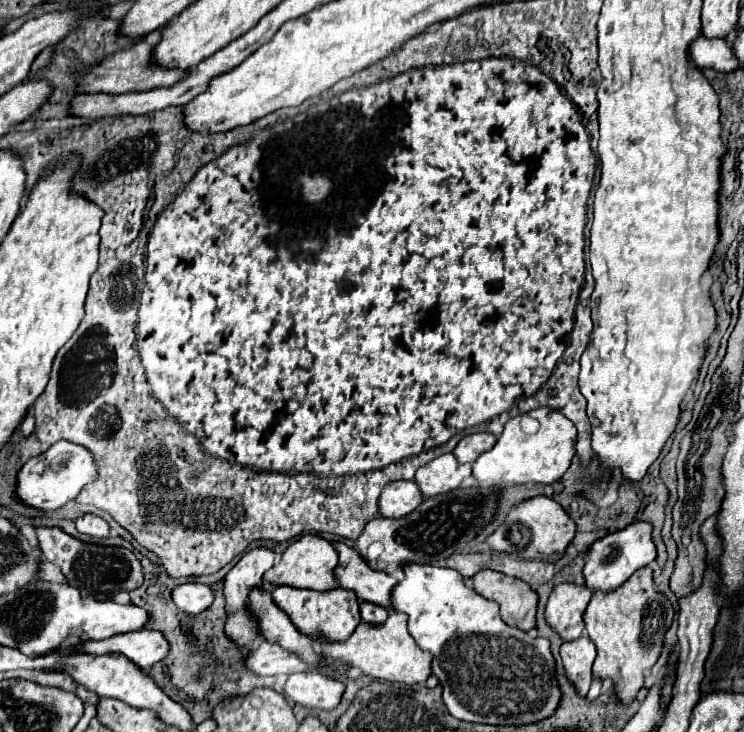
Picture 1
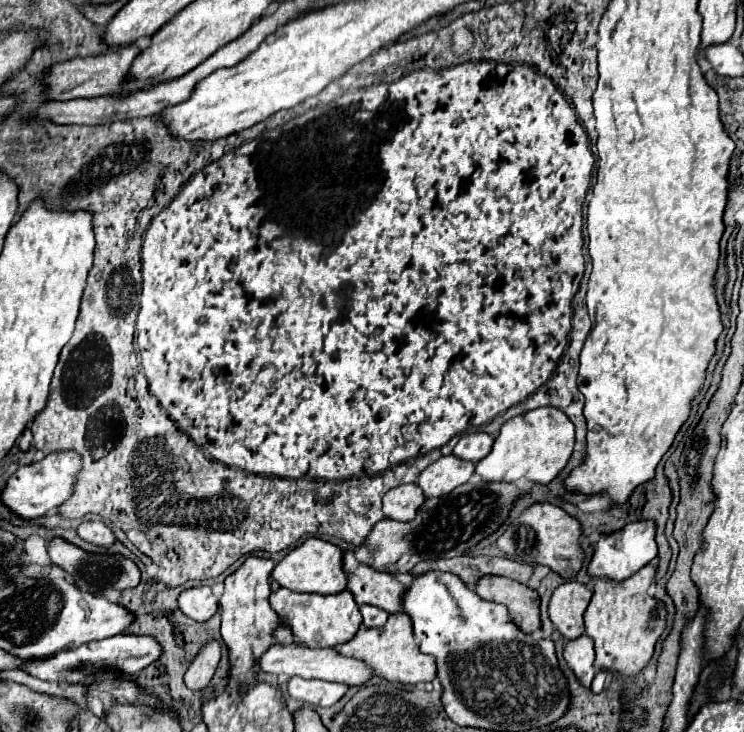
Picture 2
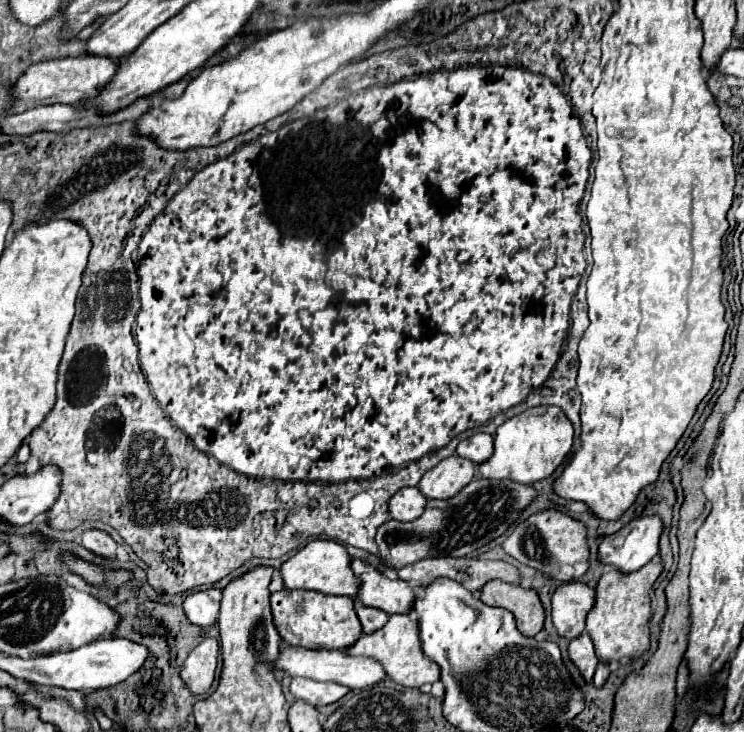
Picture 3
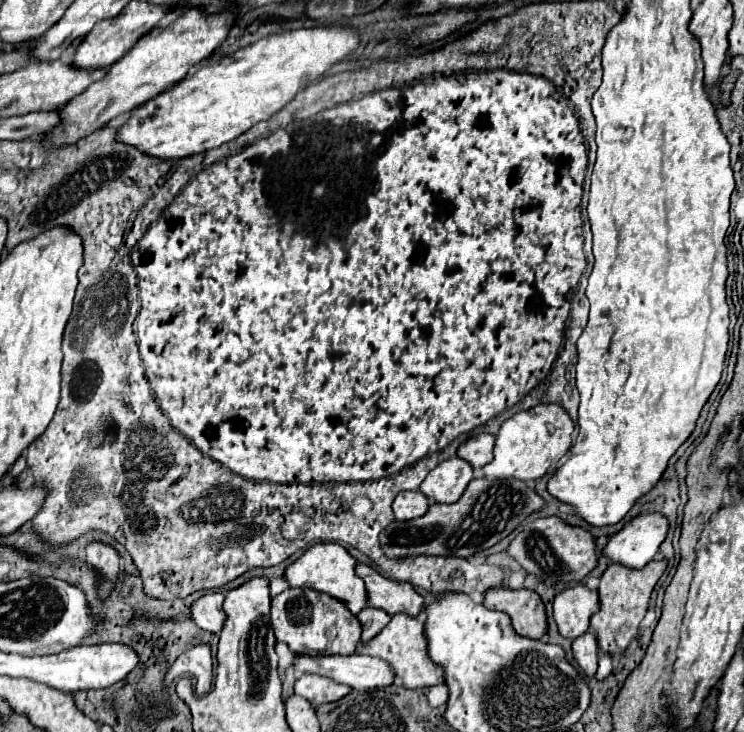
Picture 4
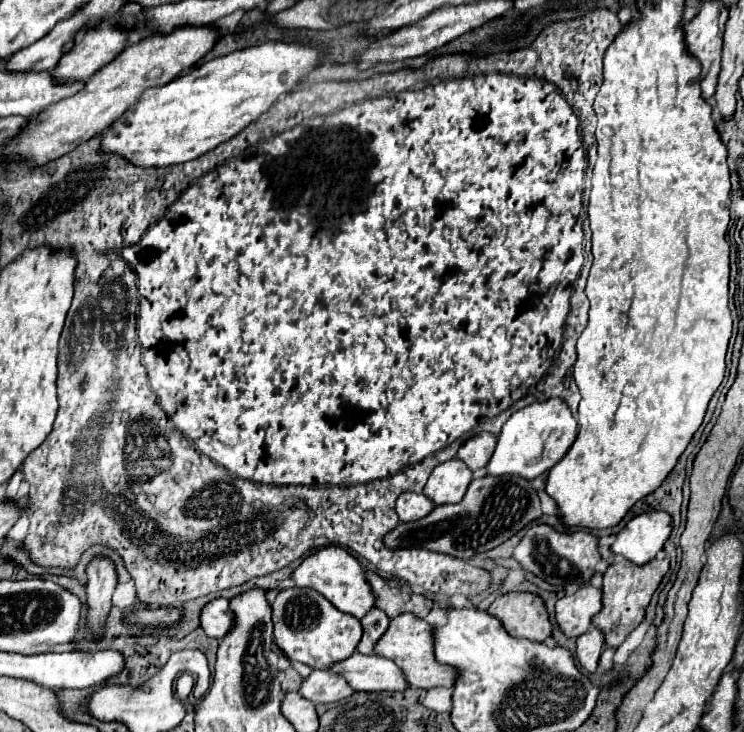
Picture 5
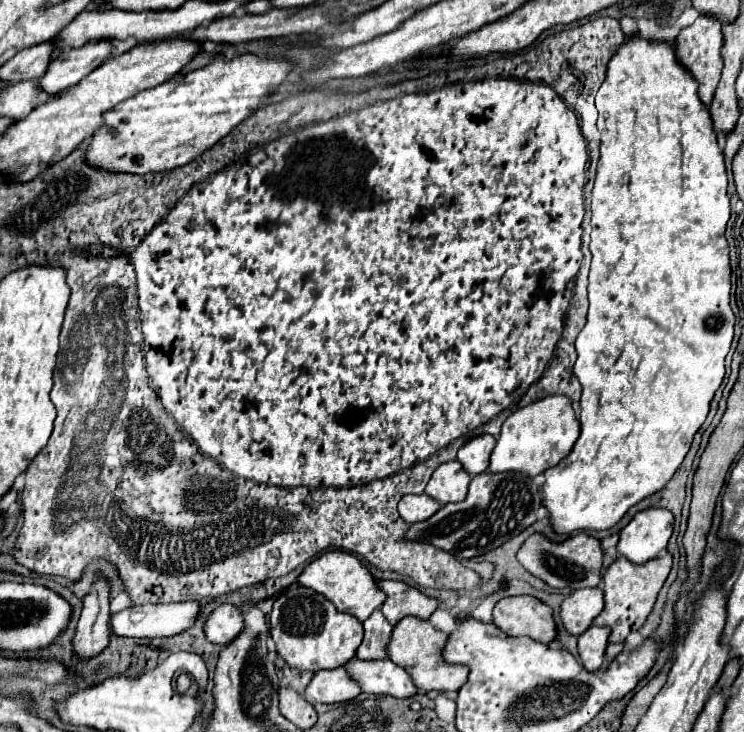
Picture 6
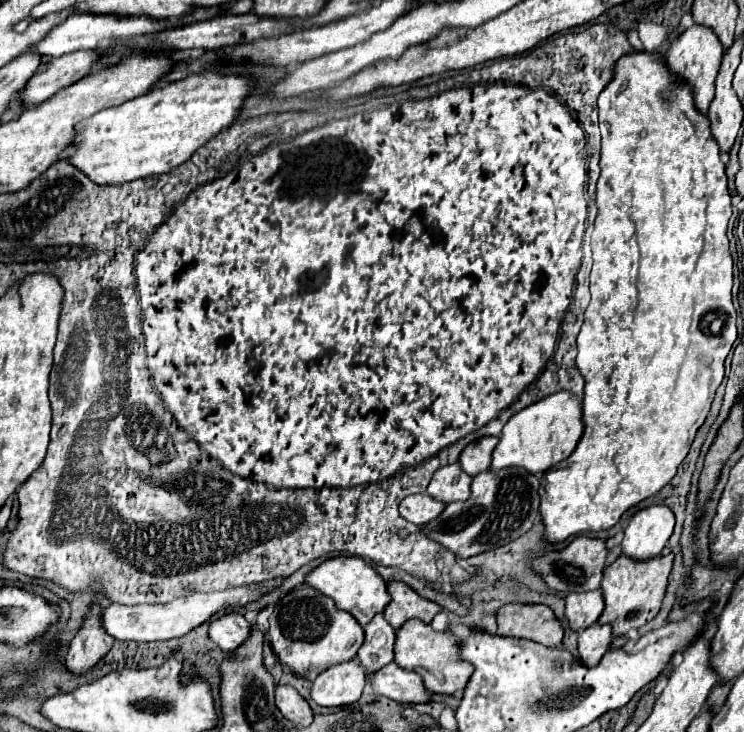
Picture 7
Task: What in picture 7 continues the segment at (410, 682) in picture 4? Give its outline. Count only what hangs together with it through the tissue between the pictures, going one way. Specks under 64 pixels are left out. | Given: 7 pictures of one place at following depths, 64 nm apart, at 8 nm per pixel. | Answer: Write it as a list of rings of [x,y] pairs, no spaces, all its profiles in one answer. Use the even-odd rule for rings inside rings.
[[[406,620],[396,630],[396,660],[398,666],[408,668],[424,680],[424,686],[428,686],[430,692],[438,694],[454,694],[464,690],[470,674],[474,672],[470,662],[464,662],[458,658],[458,638],[452,632],[436,632],[430,624],[424,624],[420,620]]]

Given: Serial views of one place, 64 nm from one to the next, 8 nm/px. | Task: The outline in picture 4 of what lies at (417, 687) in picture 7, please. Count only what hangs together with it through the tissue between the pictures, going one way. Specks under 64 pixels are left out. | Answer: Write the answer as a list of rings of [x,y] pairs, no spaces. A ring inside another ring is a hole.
[[[294,654],[294,670],[298,674],[318,674],[324,678],[332,678],[354,690],[372,690],[394,682],[394,672],[388,666],[388,662],[362,654],[348,654],[348,656]]]

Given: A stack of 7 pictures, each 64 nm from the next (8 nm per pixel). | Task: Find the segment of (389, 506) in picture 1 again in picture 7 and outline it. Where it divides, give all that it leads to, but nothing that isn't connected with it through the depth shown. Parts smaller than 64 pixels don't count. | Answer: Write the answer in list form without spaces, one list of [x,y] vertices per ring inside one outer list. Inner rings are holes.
[[[412,494],[400,502],[400,514],[412,524],[424,526],[434,520],[446,506],[428,494]]]

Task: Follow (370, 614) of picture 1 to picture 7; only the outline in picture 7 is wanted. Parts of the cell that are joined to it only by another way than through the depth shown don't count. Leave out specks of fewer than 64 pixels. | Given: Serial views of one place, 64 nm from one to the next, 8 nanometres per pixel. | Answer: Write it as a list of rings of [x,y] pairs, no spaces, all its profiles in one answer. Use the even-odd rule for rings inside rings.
[[[376,614],[372,622],[364,626],[364,632],[366,640],[358,650],[358,660],[372,674],[394,660],[392,646],[396,640],[396,630],[384,620],[382,614]]]

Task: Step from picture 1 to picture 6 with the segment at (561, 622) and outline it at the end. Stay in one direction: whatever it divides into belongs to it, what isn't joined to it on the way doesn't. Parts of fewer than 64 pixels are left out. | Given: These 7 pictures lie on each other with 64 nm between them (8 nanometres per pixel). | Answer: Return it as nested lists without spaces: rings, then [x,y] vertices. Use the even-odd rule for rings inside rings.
[[[596,586],[574,590],[570,596],[564,598],[560,606],[560,618],[564,628],[572,636],[580,636],[592,626],[592,620],[602,612],[602,608],[604,608],[602,588]]]

